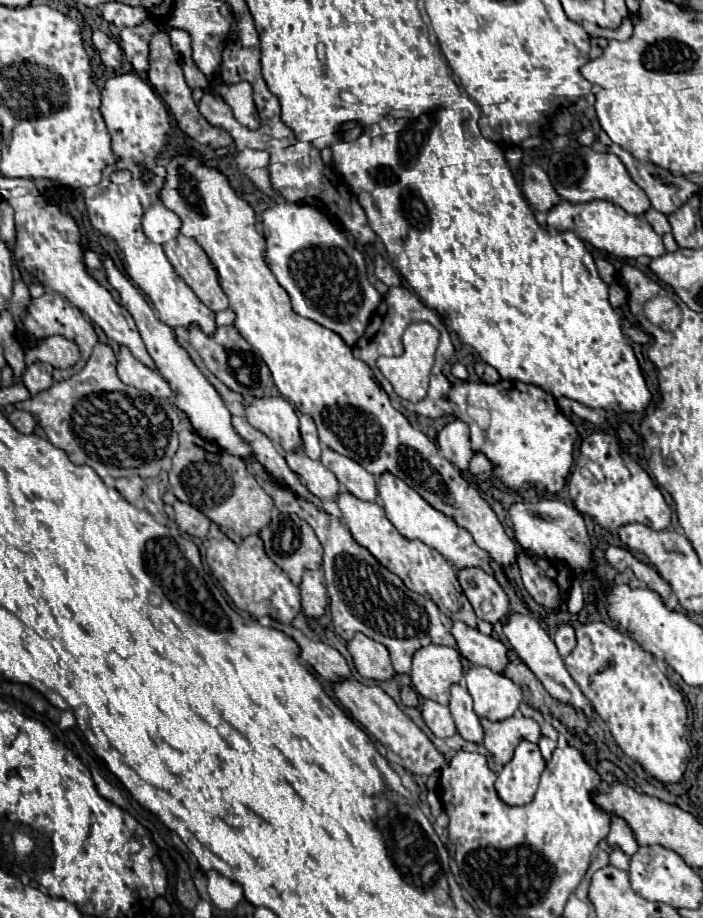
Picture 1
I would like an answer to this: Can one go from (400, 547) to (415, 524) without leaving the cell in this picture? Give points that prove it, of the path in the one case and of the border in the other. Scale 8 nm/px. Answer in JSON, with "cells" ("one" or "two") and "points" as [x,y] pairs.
{"cells":"two","points":[[381,505],[384,507],[388,520],[394,524],[404,538],[408,540],[421,540],[430,548],[438,551],[439,555],[442,556]]}

